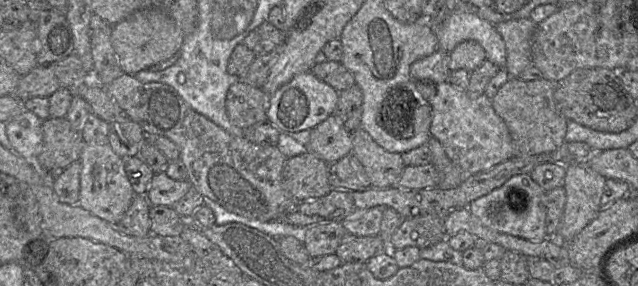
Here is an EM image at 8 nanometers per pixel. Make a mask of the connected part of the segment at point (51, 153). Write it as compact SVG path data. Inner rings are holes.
M49 117L42 123L43 142L36 156L37 163L50 174L57 174L79 161L81 151L86 144L81 132L76 131L67 120L63 118Z

